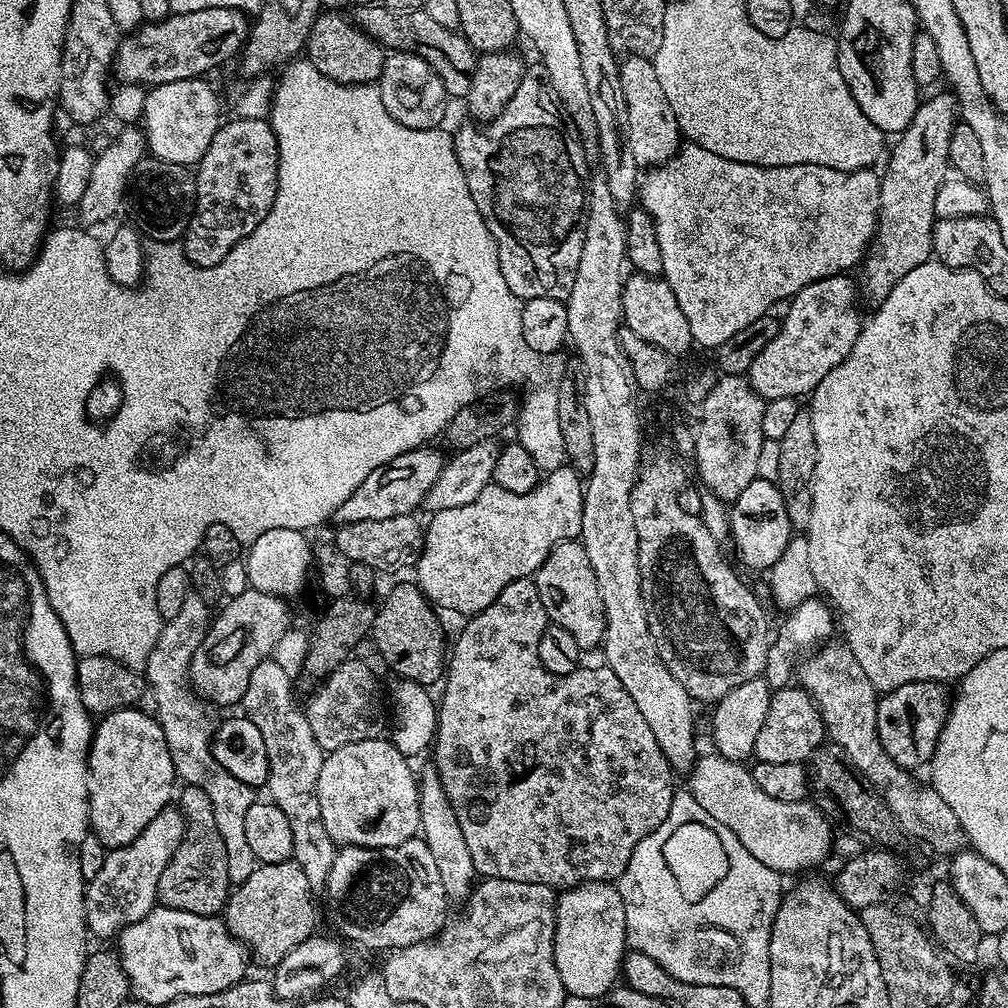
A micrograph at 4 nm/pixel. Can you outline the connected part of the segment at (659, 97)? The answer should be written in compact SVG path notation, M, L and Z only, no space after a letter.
M628 54L620 60L620 81L626 102L627 141L630 154L641 166L659 166L676 154L682 142L682 133L670 110L670 102L662 94L662 82L658 82L656 65L647 56Z

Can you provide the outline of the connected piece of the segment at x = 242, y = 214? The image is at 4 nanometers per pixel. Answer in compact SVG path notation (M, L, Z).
M232 118L229 124L221 123L210 146L206 146L206 154L194 168L196 205L182 237L188 261L200 268L222 262L234 245L250 235L254 226L270 214L280 184L279 161L276 136L267 119Z

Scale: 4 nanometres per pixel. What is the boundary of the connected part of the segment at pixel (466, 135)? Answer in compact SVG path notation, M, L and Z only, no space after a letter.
M543 66L535 67L525 67L522 82L518 90L514 90L514 98L506 102L500 114L480 127L472 122L462 125L454 132L454 143L458 166L462 166L466 186L470 186L474 206L478 206L482 222L486 222L496 243L506 286L510 286L512 293L521 301L530 298L567 301L574 278L578 278L578 262L582 258L586 181L590 171L584 161L586 149L562 115L550 86L548 71Z

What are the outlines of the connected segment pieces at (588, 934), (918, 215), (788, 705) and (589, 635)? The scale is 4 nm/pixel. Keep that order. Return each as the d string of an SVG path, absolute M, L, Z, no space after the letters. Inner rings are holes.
M589 880L586 884L565 888L557 895L554 962L567 995L592 1001L598 996L607 997L621 975L627 942L626 910L615 883Z
M945 90L937 96L932 96L928 101L921 103L916 109L914 118L905 132L899 133L896 145L891 145L890 155L887 157L888 169L880 176L880 209L876 219L875 237L859 265L860 280L858 276L858 292L872 303L872 306L879 306L894 290L894 286L914 266L922 266L927 260L933 259L932 250L932 228L936 219L936 195L938 186L943 184L950 172L948 155L950 154L950 134L958 123L958 105L956 97L951 91Z
M787 686L773 691L770 710L766 710L766 722L754 742L754 756L759 762L798 762L811 761L816 749L825 743L826 733L818 706L806 689Z
M579 539L564 540L542 562L534 574L536 598L548 611L548 619L553 624L562 626L578 642L581 650L599 649L604 642L606 618L602 594L598 594L598 578L594 576L594 566L590 566L583 543Z

